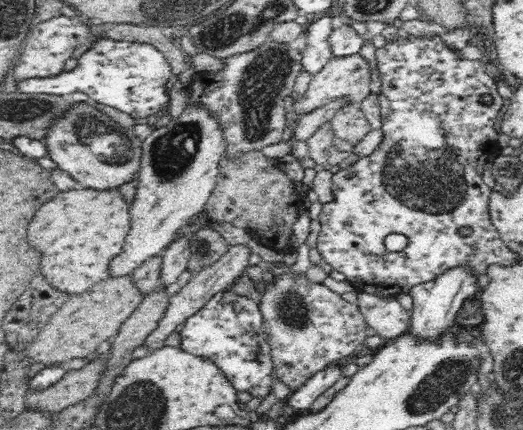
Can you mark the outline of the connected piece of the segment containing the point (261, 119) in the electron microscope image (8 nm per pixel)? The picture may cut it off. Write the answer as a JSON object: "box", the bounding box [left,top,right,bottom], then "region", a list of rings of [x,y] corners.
{"box":[187,41,302,158],"region":[[[270,41],[265,46],[260,46],[258,49],[251,51],[247,54],[235,55],[233,58],[223,61],[225,67],[221,71],[217,71],[215,74],[201,72],[194,73],[192,76],[192,81],[188,83],[189,99],[187,100],[187,105],[199,104],[203,108],[209,108],[217,114],[217,118],[221,120],[221,130],[223,130],[223,136],[227,138],[227,156],[231,158],[237,158],[238,155],[243,155],[243,153],[251,150],[261,150],[267,145],[278,143],[284,141],[286,133],[286,121],[285,121],[285,99],[293,94],[293,85],[295,85],[296,75],[302,70],[302,52],[297,49],[289,47],[288,44],[277,43],[277,41]]]}

